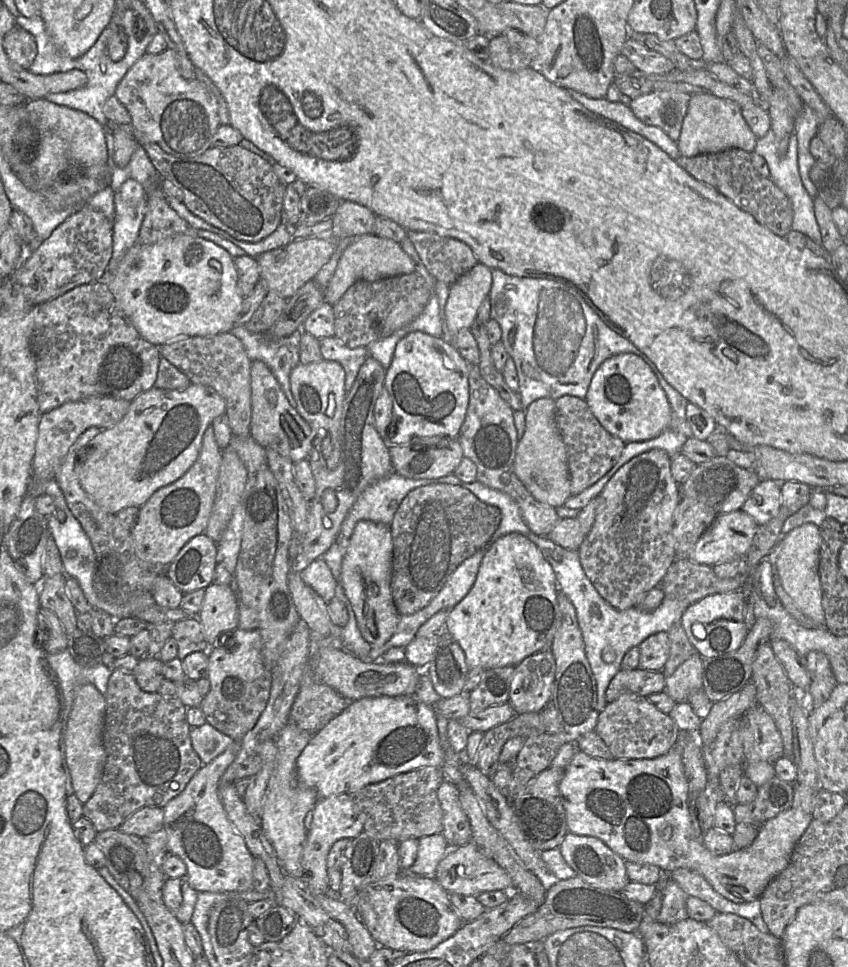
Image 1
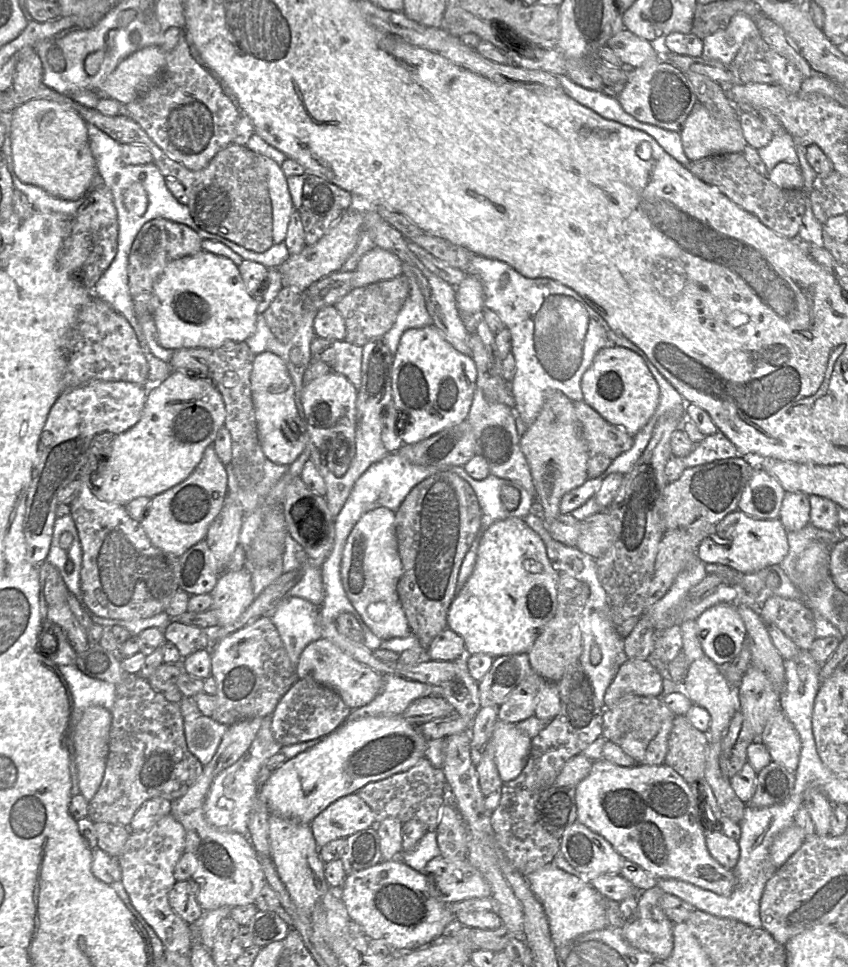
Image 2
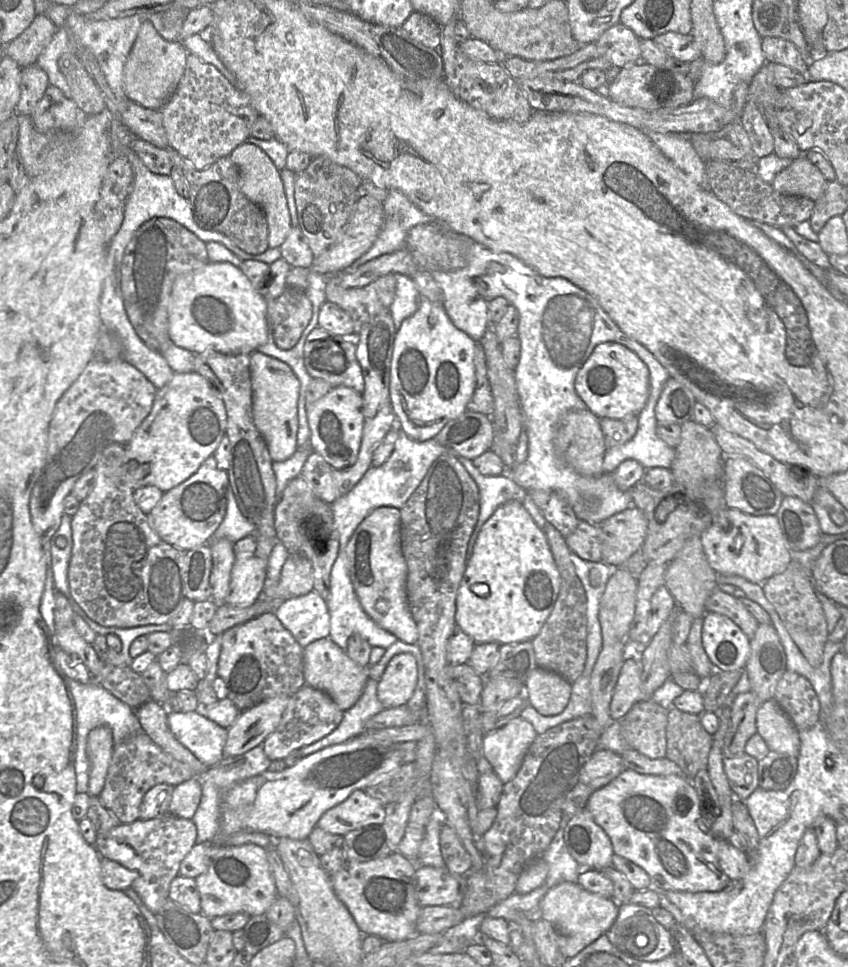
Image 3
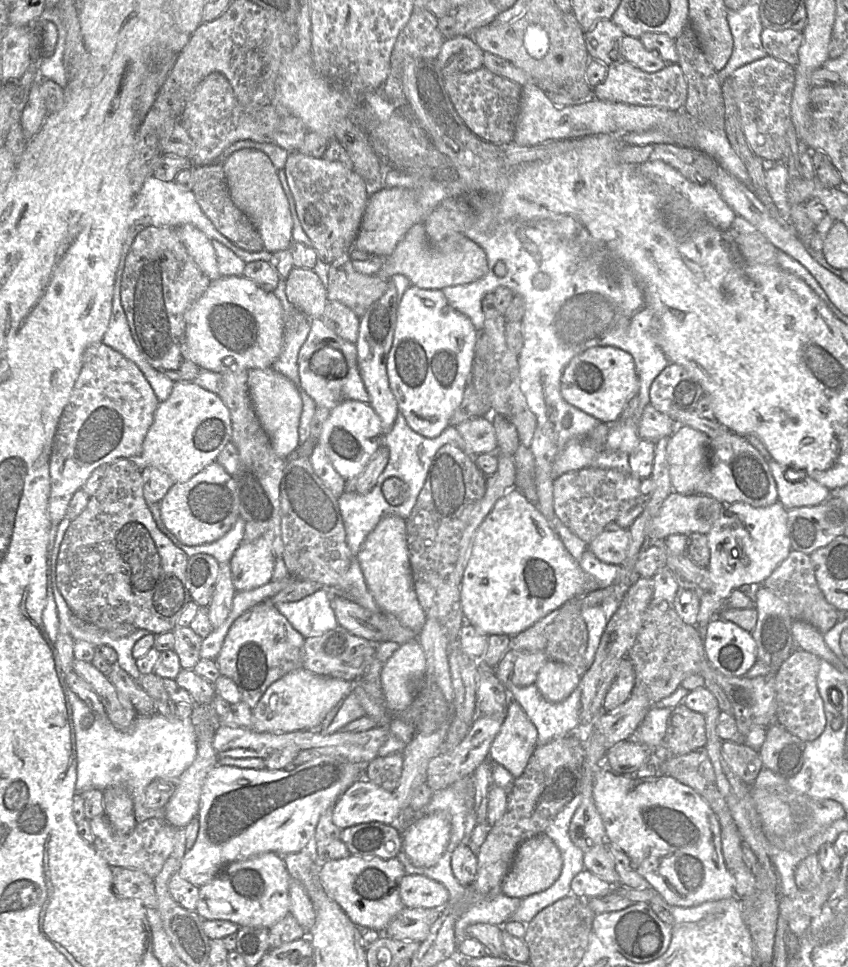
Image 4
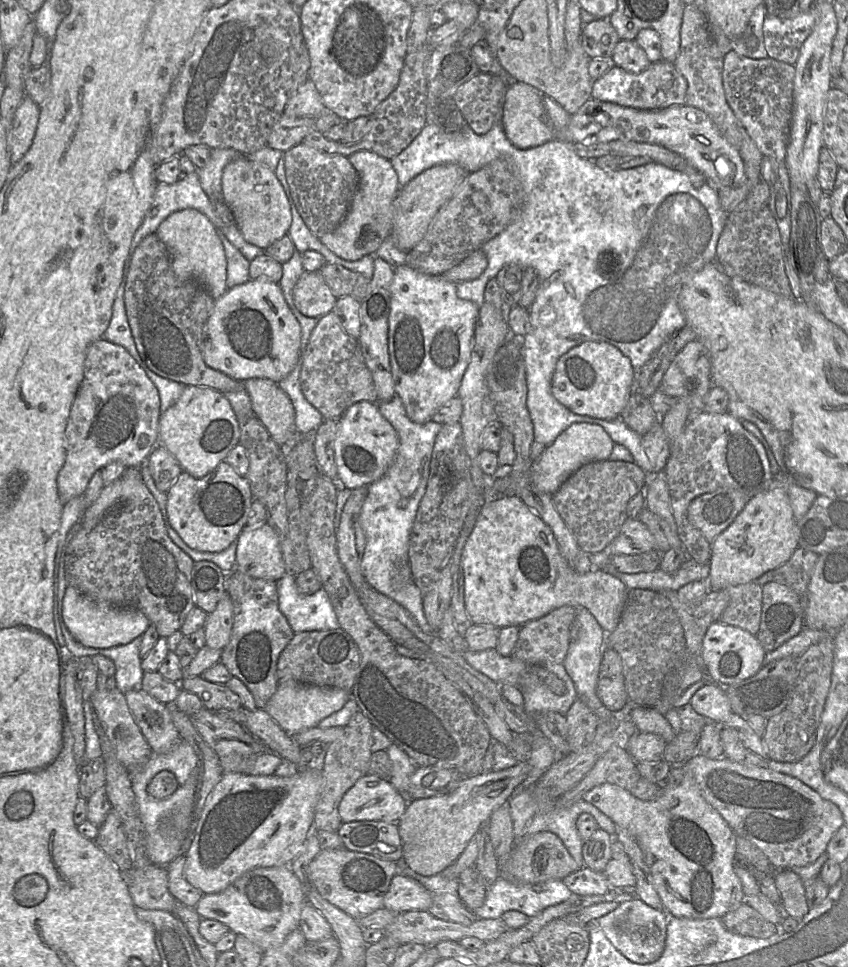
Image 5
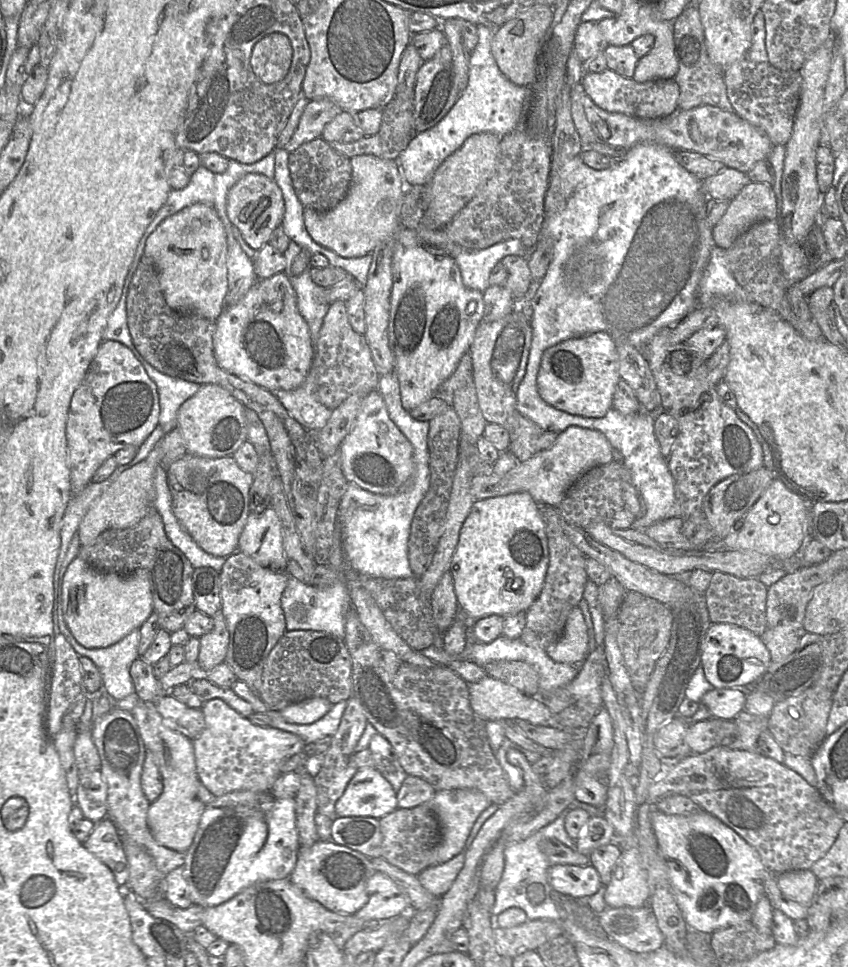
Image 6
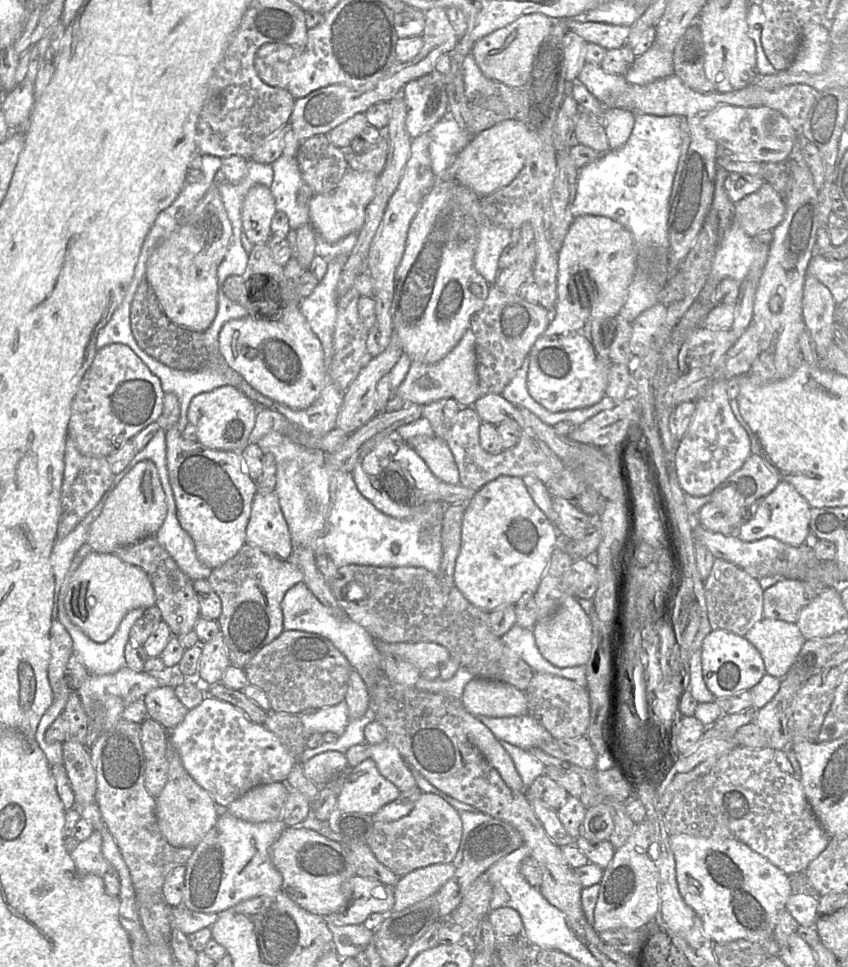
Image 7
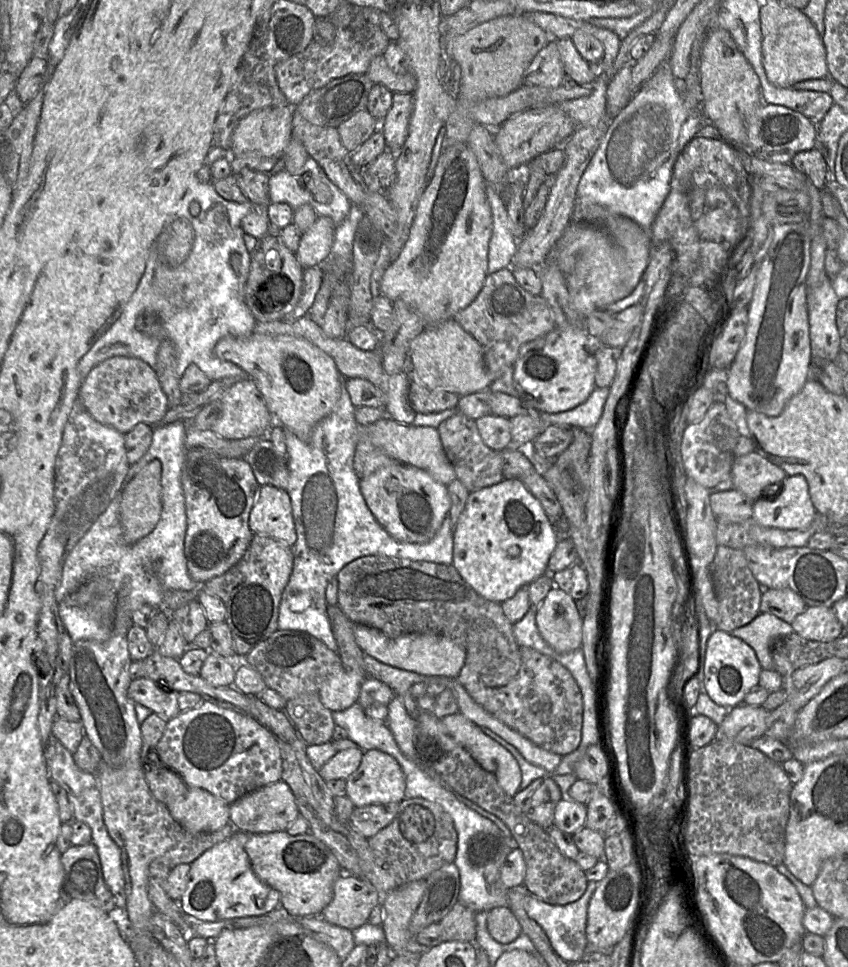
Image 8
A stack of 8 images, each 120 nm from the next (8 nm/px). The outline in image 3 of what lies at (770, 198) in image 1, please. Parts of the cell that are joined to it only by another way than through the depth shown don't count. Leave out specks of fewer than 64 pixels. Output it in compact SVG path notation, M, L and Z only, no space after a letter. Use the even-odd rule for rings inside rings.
M706 161L709 189L736 214L776 228L795 227L810 220L815 202L801 196L778 193L771 184L764 182L756 170L742 169L722 161Z

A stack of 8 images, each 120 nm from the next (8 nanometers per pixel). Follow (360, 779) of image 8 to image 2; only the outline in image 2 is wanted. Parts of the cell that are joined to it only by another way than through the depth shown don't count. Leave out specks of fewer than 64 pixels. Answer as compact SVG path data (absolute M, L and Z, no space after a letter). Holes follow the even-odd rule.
M357 793L337 799L310 823L318 852L332 840L347 838L373 825L374 813Z

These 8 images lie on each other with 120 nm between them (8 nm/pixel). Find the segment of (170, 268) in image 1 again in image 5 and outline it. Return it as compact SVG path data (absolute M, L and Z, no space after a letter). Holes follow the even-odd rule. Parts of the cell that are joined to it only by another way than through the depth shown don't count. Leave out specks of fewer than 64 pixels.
M250 279L227 291L214 301L205 327L202 348L205 364L232 379L244 382L250 378L265 378L279 383L301 361L301 326L289 308L279 283L265 279Z

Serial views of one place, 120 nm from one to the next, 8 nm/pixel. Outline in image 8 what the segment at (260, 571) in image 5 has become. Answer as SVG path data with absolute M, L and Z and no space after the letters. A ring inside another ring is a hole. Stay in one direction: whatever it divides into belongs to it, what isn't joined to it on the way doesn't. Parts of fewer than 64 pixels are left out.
M272 485L260 486L250 512L249 528L253 534L267 535L293 548L296 529L288 492Z

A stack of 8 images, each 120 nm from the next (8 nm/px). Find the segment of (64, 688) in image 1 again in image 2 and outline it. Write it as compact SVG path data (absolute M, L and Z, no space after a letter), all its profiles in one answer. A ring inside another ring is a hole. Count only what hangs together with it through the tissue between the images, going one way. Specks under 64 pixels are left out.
M58 665L71 697L70 723L73 728L90 706L111 710L116 699L116 685L81 672L76 665Z

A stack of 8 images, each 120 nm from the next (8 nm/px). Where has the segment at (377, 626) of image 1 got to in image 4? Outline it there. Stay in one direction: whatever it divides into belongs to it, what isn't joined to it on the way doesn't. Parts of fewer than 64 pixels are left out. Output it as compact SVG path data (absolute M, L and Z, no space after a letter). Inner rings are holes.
M397 515L384 516L369 532L356 558L367 587L380 610L395 616L404 626L418 633L427 617L414 589L406 542L405 520Z

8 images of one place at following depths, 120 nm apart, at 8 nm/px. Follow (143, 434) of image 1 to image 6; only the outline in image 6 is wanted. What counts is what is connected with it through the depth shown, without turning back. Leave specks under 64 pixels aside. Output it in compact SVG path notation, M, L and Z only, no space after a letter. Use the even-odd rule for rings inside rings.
M200 385L198 391L180 406L176 416L176 428L183 437L187 453L206 458L232 456L247 441L245 409L221 386Z

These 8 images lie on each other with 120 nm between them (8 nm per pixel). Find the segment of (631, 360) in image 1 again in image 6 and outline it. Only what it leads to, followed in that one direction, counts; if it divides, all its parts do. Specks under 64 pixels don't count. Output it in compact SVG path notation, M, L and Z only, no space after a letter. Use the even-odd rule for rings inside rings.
M606 332L567 339L542 355L537 376L541 398L552 407L570 414L599 418L613 408L613 396L621 379L617 345Z

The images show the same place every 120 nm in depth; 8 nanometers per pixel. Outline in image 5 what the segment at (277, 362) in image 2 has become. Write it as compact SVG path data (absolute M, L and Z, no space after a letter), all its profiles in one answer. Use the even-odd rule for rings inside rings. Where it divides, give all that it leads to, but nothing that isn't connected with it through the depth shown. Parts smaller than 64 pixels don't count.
M265 378L245 380L243 388L248 394L254 415L266 427L279 446L296 432L295 410L288 395L278 383Z

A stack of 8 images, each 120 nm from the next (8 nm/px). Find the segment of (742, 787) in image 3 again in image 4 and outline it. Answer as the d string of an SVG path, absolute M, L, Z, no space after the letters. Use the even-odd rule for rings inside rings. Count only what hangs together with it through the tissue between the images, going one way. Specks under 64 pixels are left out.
M724 741L722 753L733 773L751 787L763 768L759 752L745 743Z

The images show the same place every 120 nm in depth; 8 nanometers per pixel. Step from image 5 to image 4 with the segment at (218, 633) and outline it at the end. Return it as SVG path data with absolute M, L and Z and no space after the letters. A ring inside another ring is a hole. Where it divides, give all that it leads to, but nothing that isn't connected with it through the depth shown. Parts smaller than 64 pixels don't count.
M219 563L219 574L207 613L212 629L221 626L228 617L237 591L232 582L229 563Z

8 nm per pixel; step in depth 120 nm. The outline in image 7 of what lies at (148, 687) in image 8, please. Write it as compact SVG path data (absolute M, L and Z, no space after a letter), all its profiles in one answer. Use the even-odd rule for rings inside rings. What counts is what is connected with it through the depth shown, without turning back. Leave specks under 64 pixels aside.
M162 686L151 690L143 698L148 717L161 723L167 730L179 725L189 709L186 708L172 686Z

